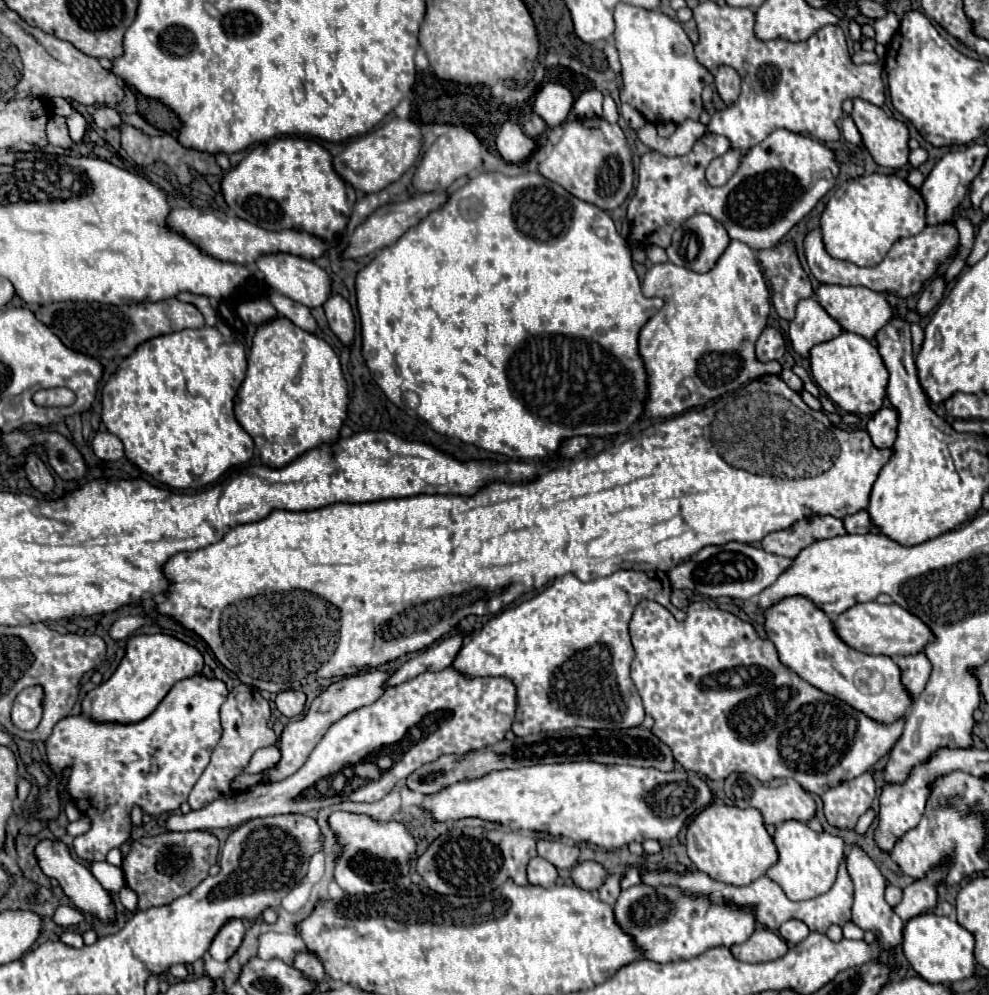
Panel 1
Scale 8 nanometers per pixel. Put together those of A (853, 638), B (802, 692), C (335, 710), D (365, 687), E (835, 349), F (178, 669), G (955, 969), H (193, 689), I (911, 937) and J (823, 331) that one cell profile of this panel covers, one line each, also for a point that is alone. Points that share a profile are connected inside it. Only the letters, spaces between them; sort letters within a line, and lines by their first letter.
A
B
C D
E
F
G I
H
J

